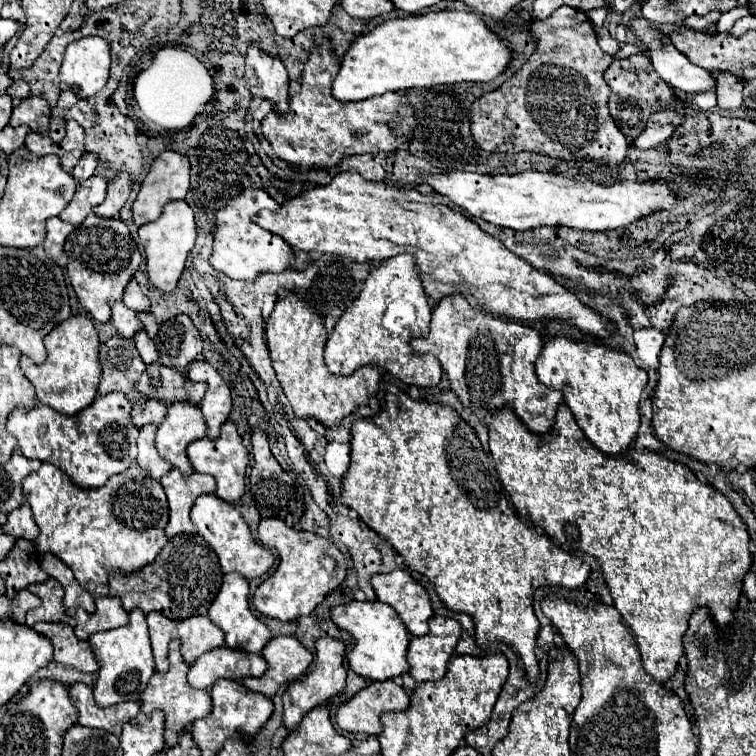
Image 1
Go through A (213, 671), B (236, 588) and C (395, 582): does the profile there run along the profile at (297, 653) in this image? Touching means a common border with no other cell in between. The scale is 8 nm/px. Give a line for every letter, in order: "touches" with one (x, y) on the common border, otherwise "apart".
A: touches (263, 673)
B: touches (265, 645)
C: apart

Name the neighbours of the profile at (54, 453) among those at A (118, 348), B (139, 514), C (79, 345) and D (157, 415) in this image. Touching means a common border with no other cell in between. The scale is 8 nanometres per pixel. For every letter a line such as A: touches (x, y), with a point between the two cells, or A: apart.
A: touches (112, 391)
B: touches (83, 487)
C: touches (62, 413)
D: touches (130, 418)

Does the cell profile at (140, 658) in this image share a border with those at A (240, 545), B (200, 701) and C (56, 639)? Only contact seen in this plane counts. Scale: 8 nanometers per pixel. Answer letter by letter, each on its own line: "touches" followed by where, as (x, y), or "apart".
A: apart
B: touches (146, 685)
C: touches (93, 657)

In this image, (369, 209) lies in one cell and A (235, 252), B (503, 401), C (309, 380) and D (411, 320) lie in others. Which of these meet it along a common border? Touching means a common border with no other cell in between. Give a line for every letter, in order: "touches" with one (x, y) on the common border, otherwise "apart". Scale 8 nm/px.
A: touches (271, 231)
B: touches (501, 318)
C: apart
D: touches (403, 253)

